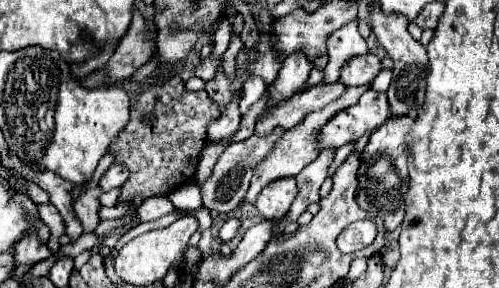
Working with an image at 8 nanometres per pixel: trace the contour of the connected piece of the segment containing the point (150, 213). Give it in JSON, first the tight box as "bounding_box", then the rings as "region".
{"bounding_box":[137,197,175,223],"region":[[[155,197],[151,201],[143,201],[143,205],[139,207],[139,213],[137,213],[137,219],[141,223],[145,221],[155,221],[163,215],[169,215],[169,213],[175,213],[175,205],[167,199],[167,197]]]}

